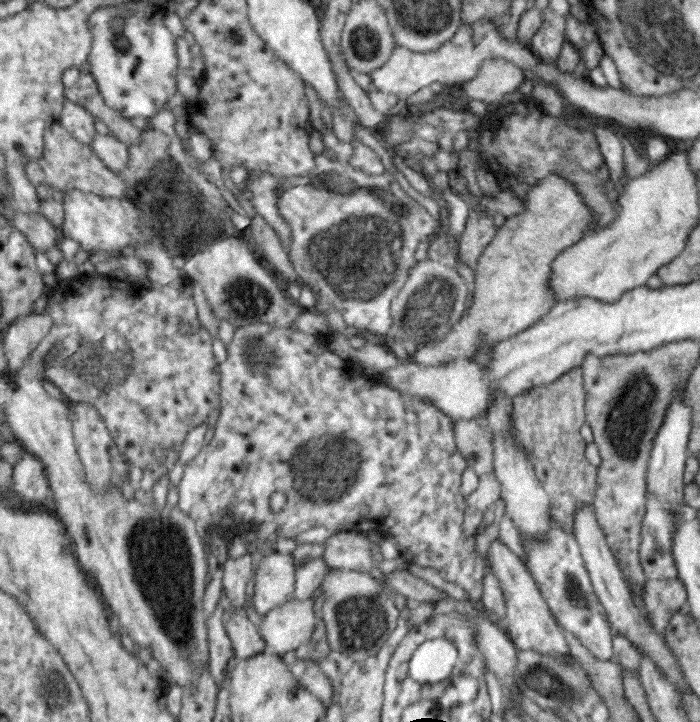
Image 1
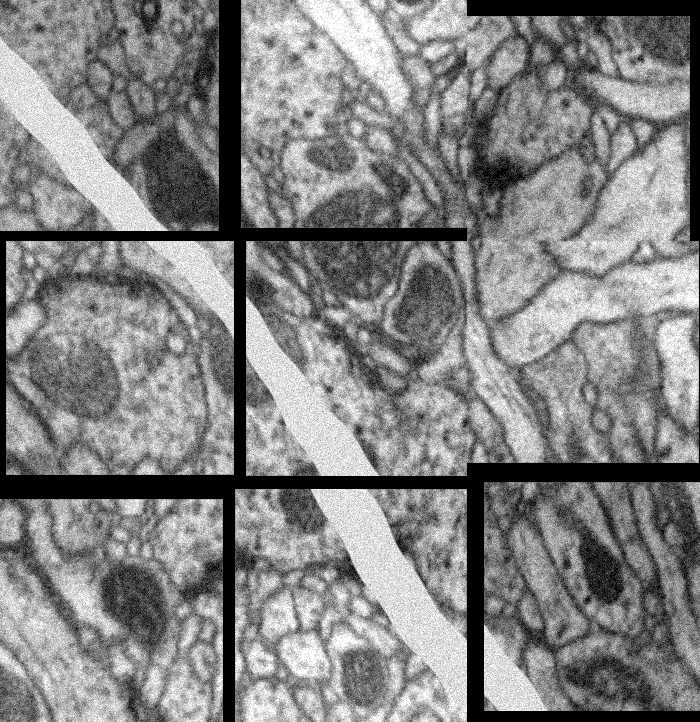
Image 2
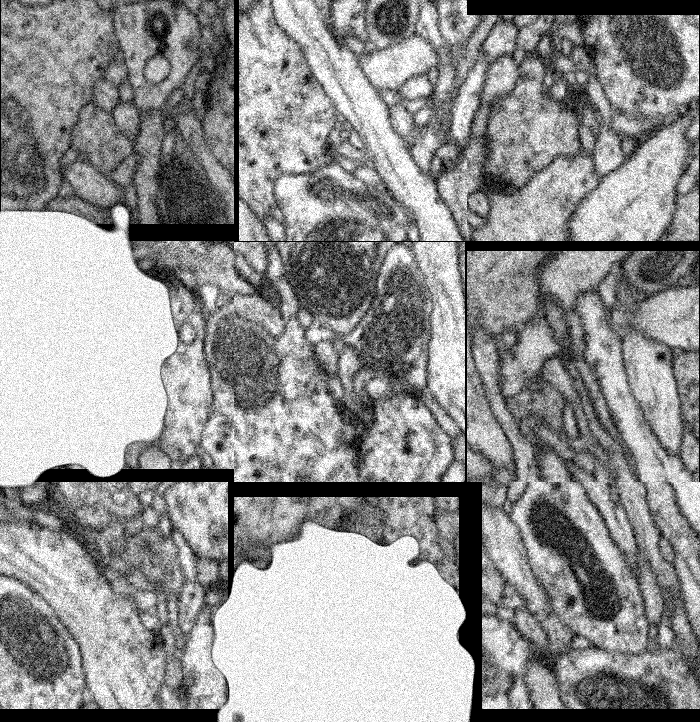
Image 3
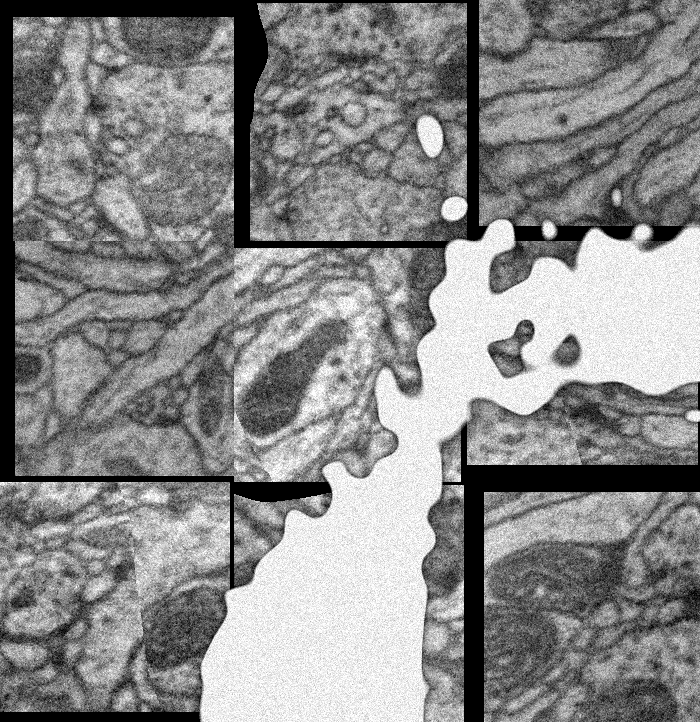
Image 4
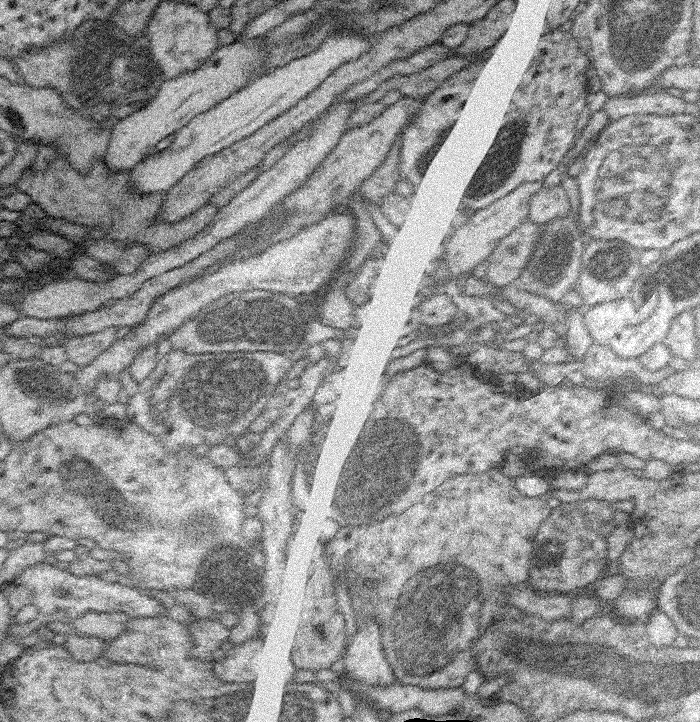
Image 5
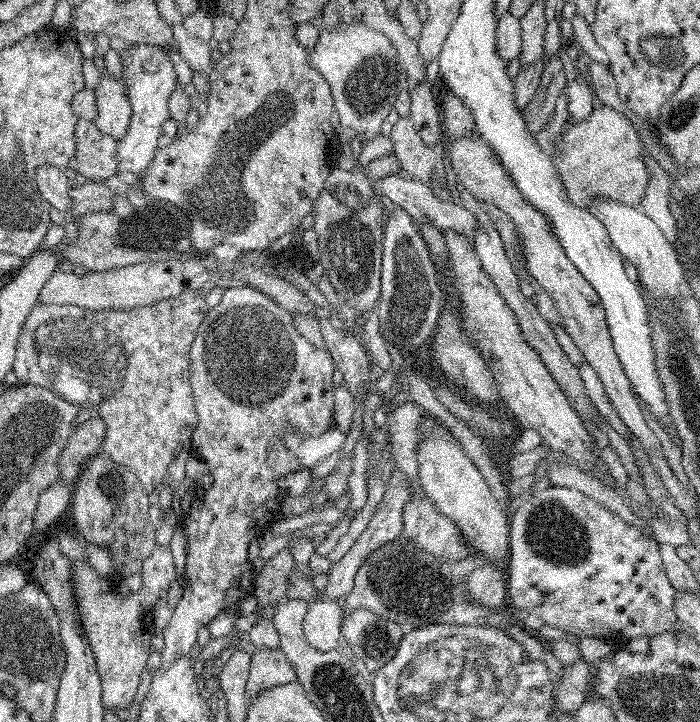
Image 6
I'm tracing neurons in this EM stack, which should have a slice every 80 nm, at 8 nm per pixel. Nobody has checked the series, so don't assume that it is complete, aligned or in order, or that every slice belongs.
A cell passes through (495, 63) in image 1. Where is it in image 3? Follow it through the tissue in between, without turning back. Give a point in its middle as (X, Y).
(502, 77)

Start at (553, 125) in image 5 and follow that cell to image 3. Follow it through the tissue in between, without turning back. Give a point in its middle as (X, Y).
(588, 582)

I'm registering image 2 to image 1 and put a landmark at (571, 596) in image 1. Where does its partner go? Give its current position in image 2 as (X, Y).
(598, 577)

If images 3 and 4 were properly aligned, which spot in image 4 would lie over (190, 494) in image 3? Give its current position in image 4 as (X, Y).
(30, 509)

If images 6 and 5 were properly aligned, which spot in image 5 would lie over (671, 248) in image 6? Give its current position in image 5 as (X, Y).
(131, 110)

